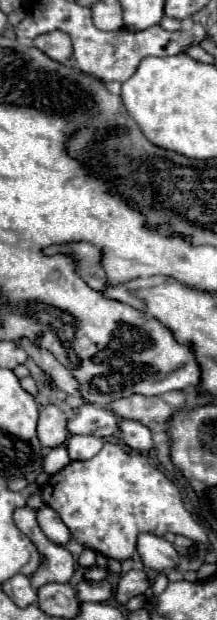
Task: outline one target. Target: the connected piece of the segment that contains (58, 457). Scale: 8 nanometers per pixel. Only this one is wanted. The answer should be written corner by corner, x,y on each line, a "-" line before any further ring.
55,447
55,449
51,449
51,453
45,457
45,461
43,461
43,471
45,471
47,475
53,475
53,473
61,471
69,461
71,461
71,459
67,457
67,449
65,449
65,447

